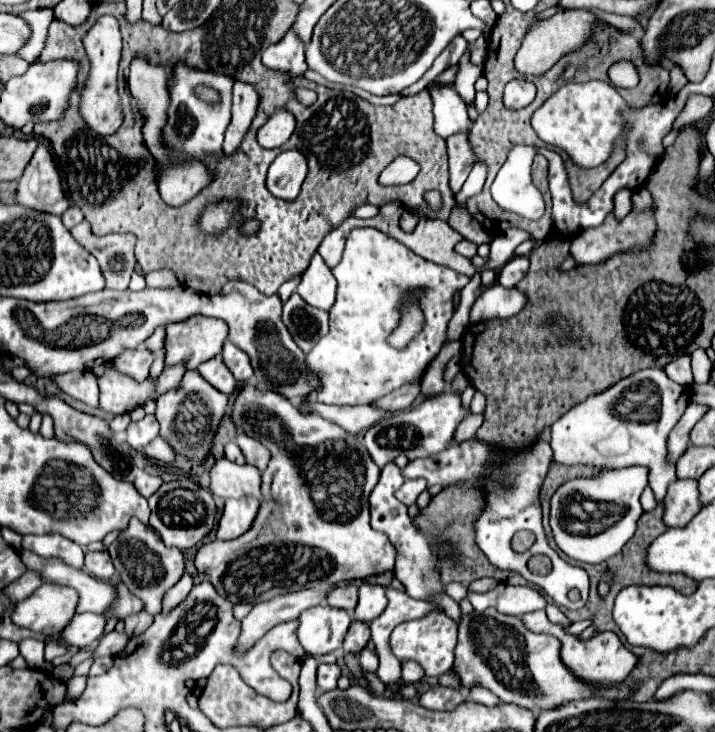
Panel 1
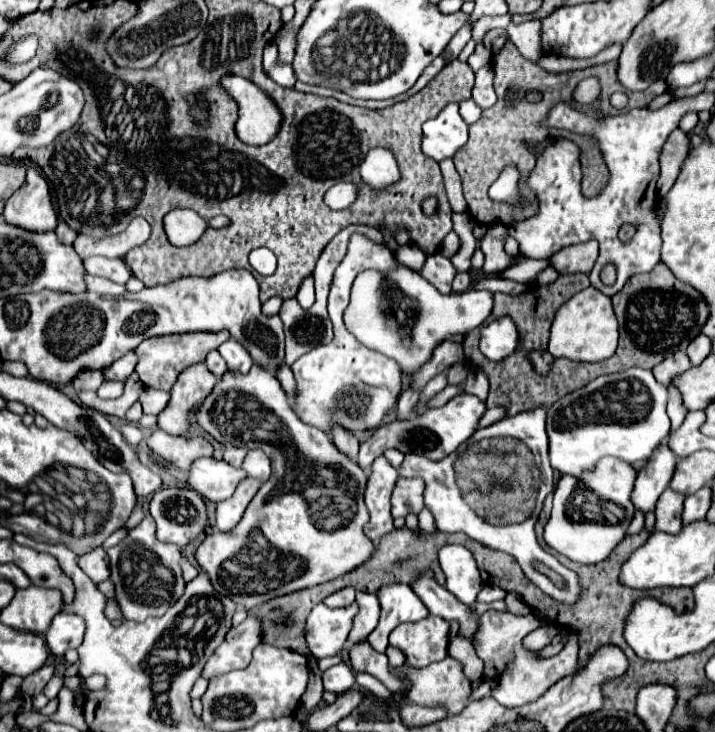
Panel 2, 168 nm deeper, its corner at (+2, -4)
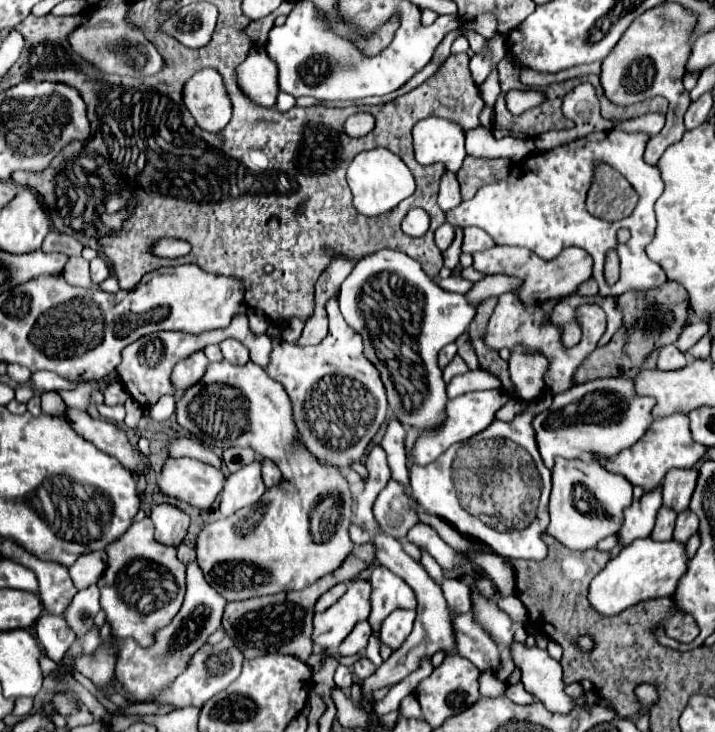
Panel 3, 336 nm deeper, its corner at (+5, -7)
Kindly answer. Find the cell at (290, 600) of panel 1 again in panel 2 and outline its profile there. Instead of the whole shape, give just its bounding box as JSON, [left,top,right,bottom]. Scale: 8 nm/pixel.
[201,616,261,680]

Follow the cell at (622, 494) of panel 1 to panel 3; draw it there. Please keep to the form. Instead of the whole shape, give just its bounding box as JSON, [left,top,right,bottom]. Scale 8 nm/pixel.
[548,459,632,551]

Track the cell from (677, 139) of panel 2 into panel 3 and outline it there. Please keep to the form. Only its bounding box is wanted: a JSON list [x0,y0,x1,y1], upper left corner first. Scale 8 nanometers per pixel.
[600,3,698,167]

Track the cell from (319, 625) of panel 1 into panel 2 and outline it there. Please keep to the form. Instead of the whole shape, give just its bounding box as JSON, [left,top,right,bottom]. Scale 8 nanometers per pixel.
[307,602,359,658]

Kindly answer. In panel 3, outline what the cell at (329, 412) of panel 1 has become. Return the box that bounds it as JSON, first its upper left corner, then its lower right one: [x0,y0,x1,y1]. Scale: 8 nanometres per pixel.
[448,369,498,399]

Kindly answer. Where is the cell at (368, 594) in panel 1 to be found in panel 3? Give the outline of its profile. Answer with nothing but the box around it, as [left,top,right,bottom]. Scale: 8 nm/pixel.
[338,619,370,655]

